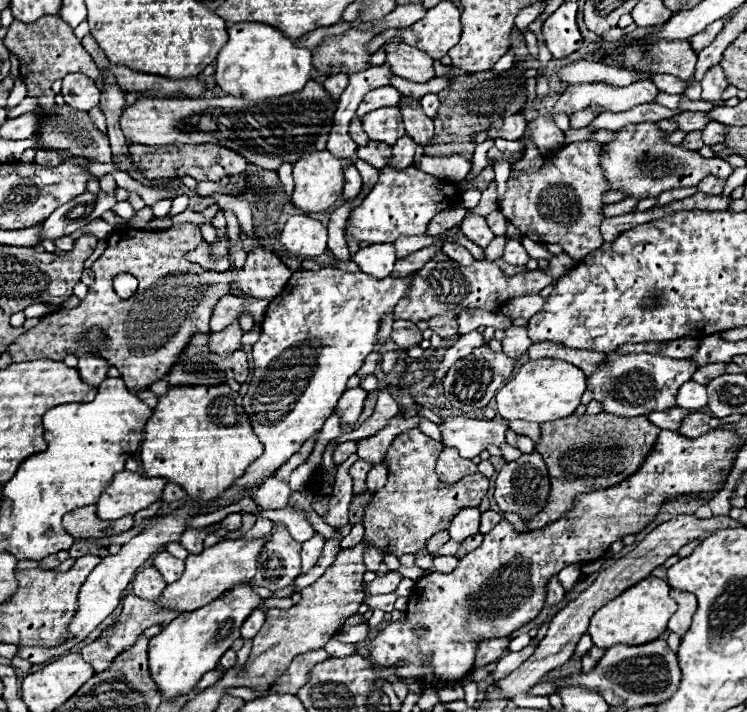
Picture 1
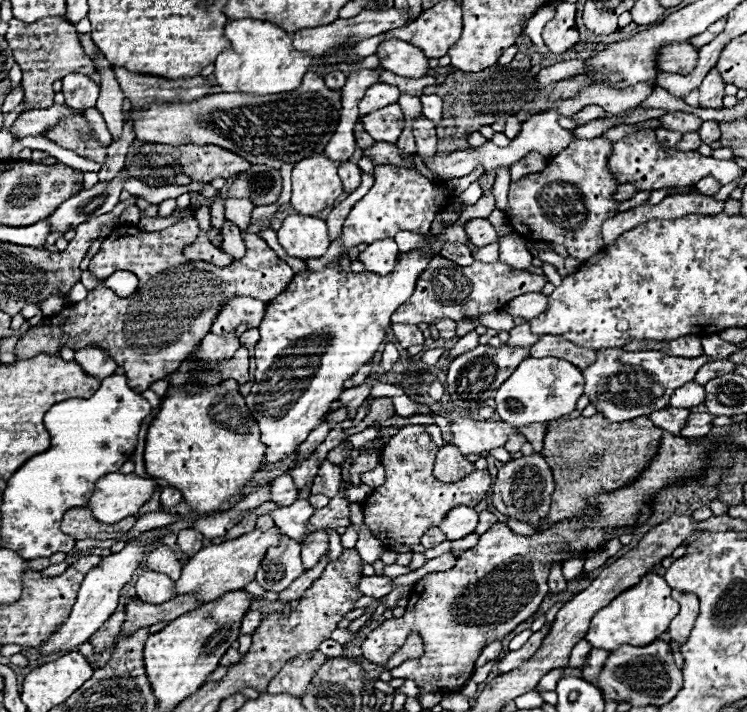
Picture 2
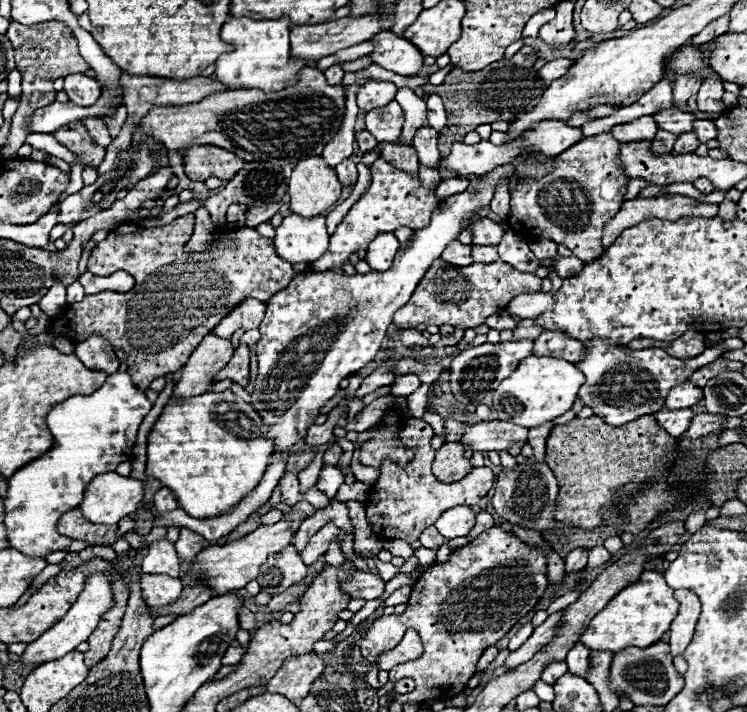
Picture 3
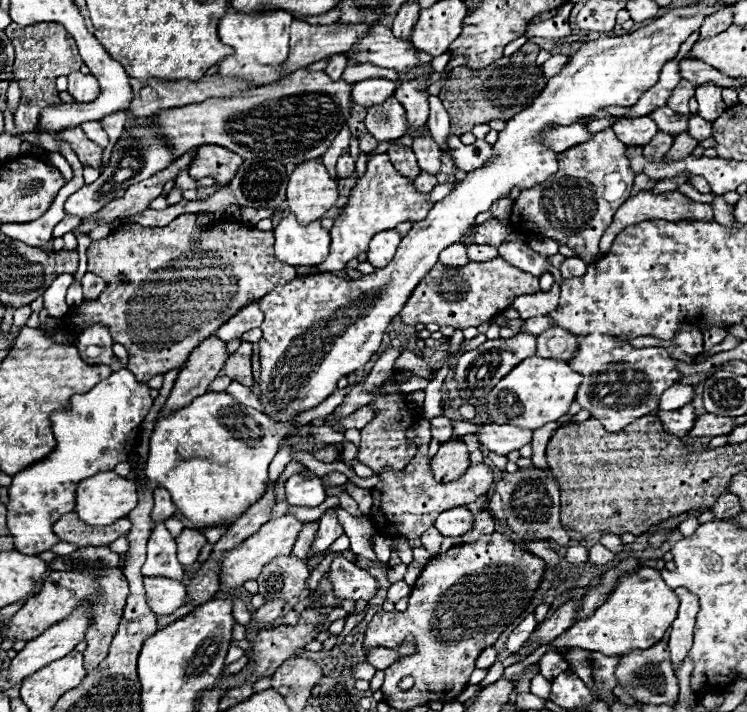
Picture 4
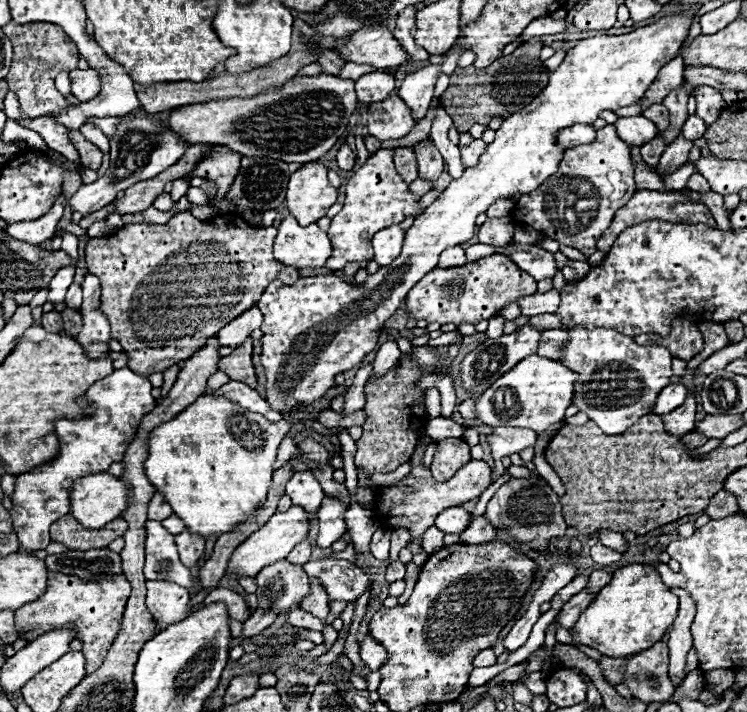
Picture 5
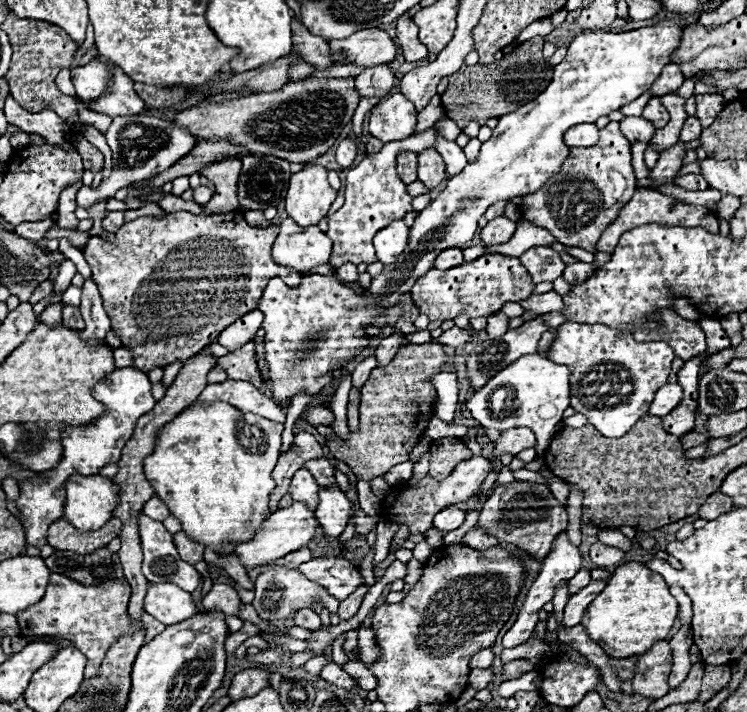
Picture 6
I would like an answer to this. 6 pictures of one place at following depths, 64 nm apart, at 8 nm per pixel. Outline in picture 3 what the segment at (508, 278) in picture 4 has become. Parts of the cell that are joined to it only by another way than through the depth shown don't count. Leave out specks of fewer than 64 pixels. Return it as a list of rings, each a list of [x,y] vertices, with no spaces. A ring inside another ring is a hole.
[[[438,258],[420,280],[408,304],[394,314],[394,322],[400,328],[414,328],[418,324],[450,324],[462,330],[476,328],[484,324],[488,316],[496,314],[496,310],[506,308],[512,298],[526,292],[540,292],[540,278],[510,268],[510,264],[502,260],[490,264],[474,262],[468,268],[458,268]]]

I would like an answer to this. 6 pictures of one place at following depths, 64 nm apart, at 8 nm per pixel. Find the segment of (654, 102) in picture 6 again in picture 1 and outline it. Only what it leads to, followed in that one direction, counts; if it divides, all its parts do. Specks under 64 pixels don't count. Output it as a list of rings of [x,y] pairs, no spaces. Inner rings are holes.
[[[682,112],[672,116],[672,120],[678,124],[678,130],[684,130],[684,132],[702,130],[710,122],[702,112]]]

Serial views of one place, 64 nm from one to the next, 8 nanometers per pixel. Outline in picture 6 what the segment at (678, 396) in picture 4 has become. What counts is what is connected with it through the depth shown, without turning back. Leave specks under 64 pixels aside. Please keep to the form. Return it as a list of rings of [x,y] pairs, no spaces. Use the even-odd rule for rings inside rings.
[[[666,384],[656,392],[648,414],[662,418],[662,416],[670,414],[680,402],[682,402],[682,388],[678,384]]]

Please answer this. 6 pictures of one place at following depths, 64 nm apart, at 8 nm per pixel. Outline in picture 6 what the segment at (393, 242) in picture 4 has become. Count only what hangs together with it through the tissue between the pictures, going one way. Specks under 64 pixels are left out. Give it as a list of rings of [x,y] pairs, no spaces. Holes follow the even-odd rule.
[[[394,220],[386,228],[382,228],[374,236],[378,262],[394,264],[394,260],[398,260],[398,256],[406,250],[408,234],[410,234],[410,228],[404,224],[404,220]]]

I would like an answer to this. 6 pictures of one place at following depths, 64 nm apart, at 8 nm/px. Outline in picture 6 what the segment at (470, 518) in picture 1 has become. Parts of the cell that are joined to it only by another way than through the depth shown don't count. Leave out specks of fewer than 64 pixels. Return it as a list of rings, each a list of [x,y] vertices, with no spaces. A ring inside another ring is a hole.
[[[448,506],[434,516],[434,528],[442,530],[442,532],[450,532],[450,530],[460,528],[464,518],[466,518],[464,510],[458,510],[456,506]]]

